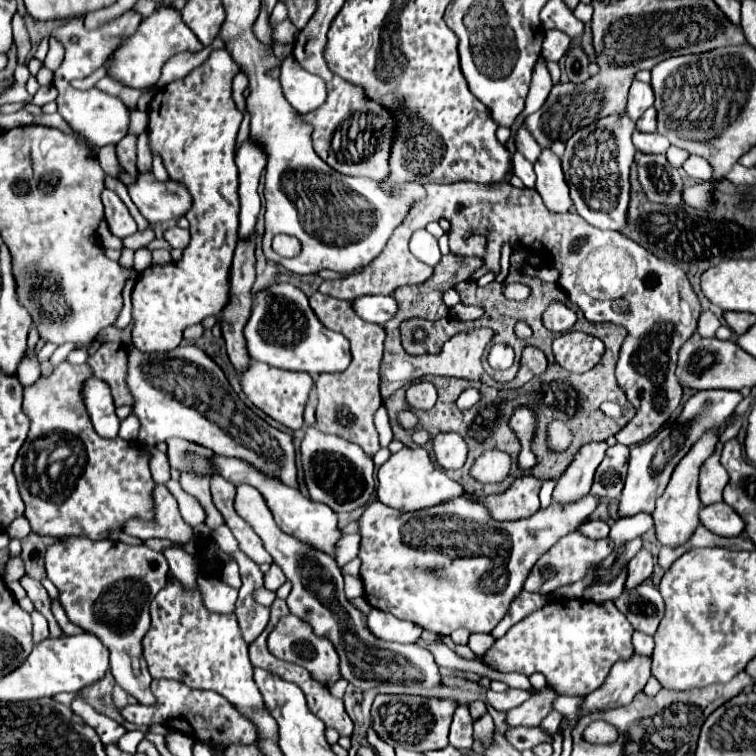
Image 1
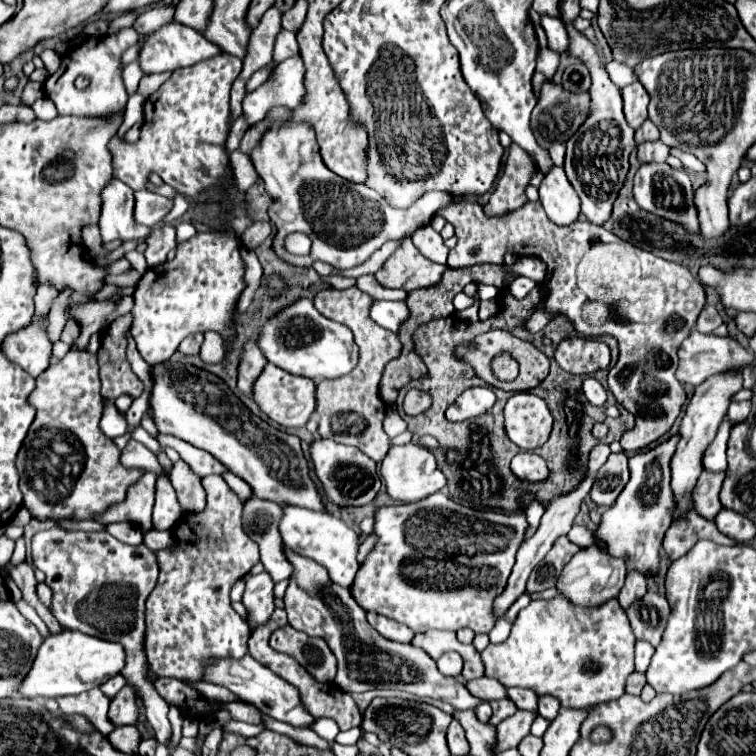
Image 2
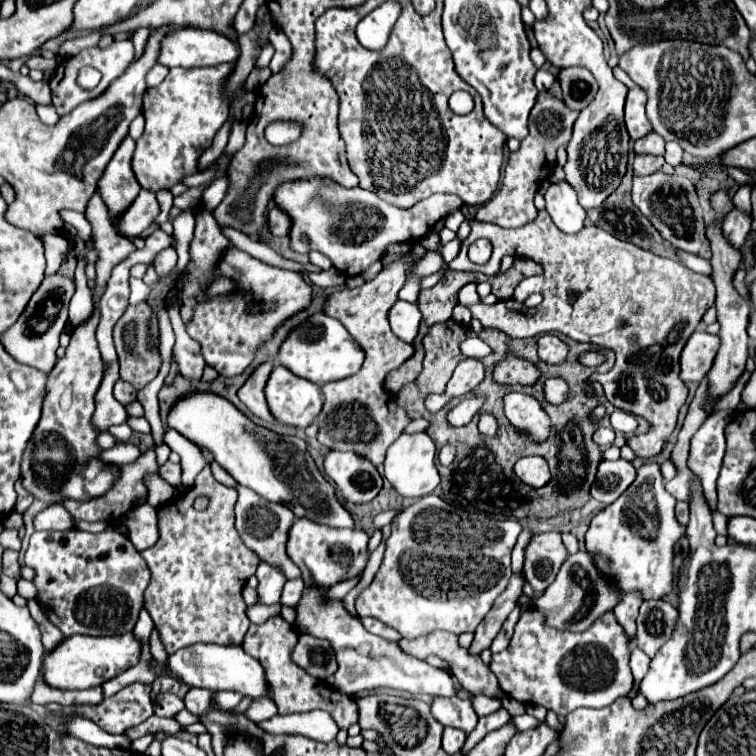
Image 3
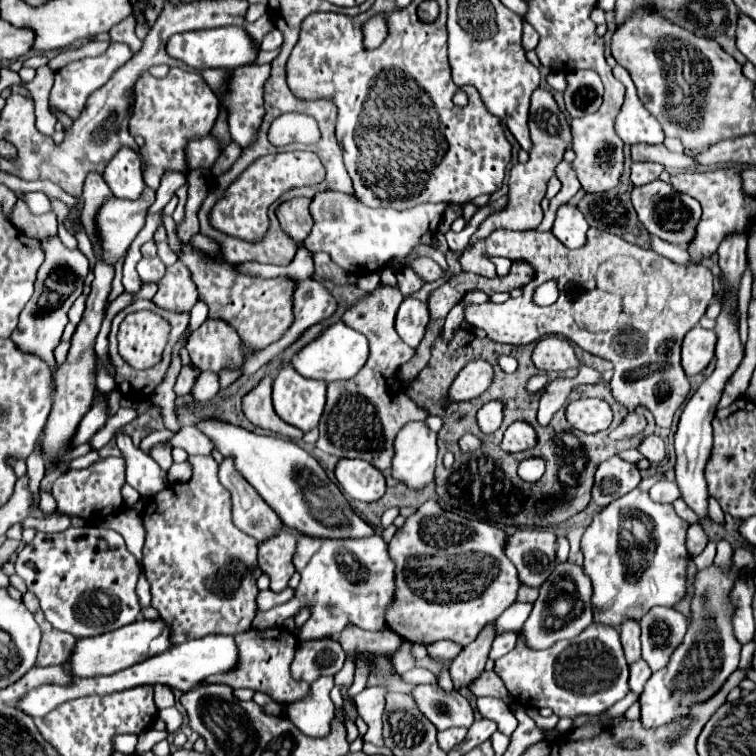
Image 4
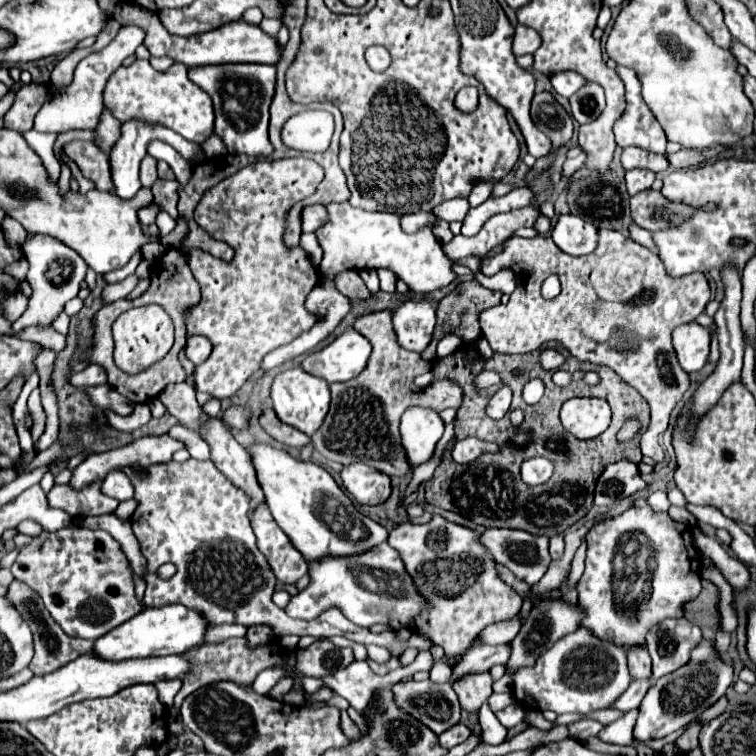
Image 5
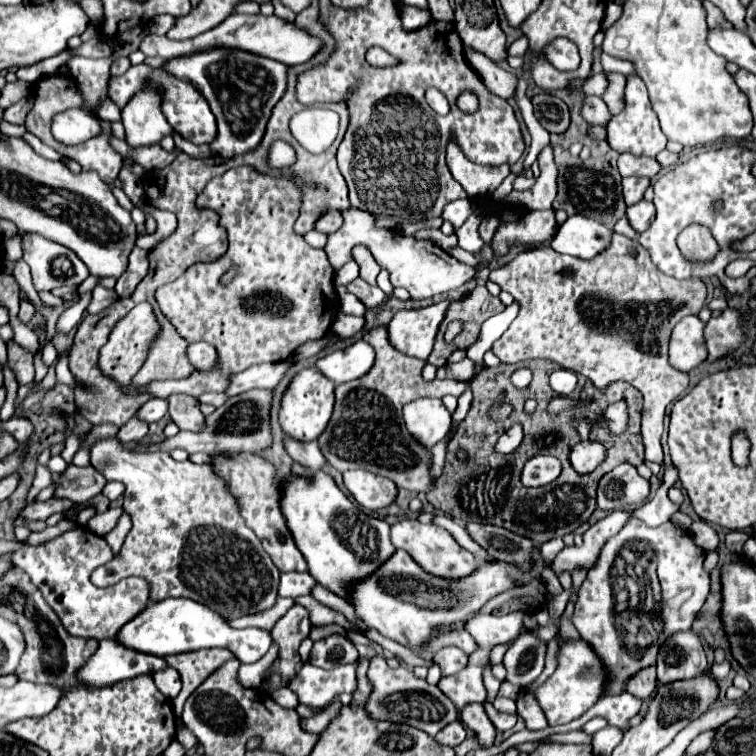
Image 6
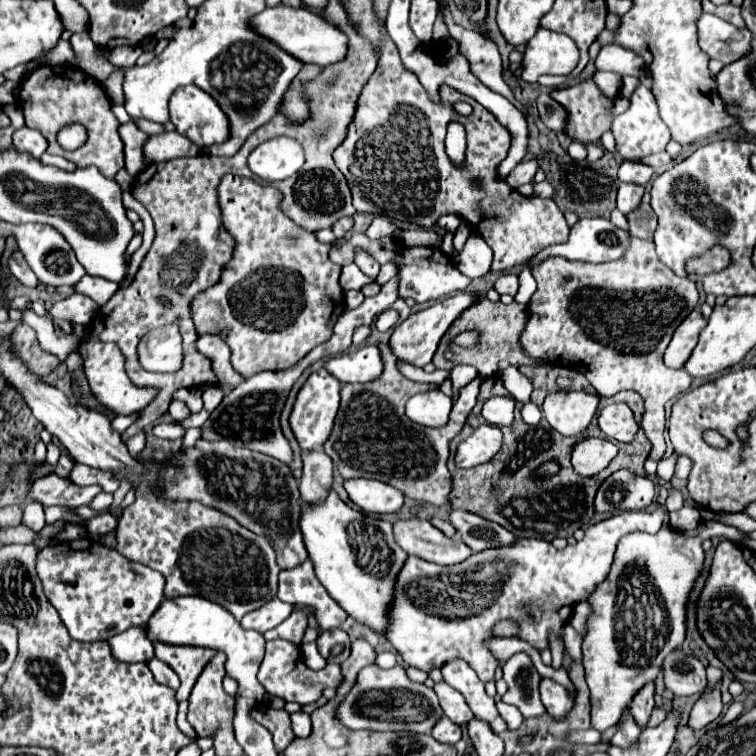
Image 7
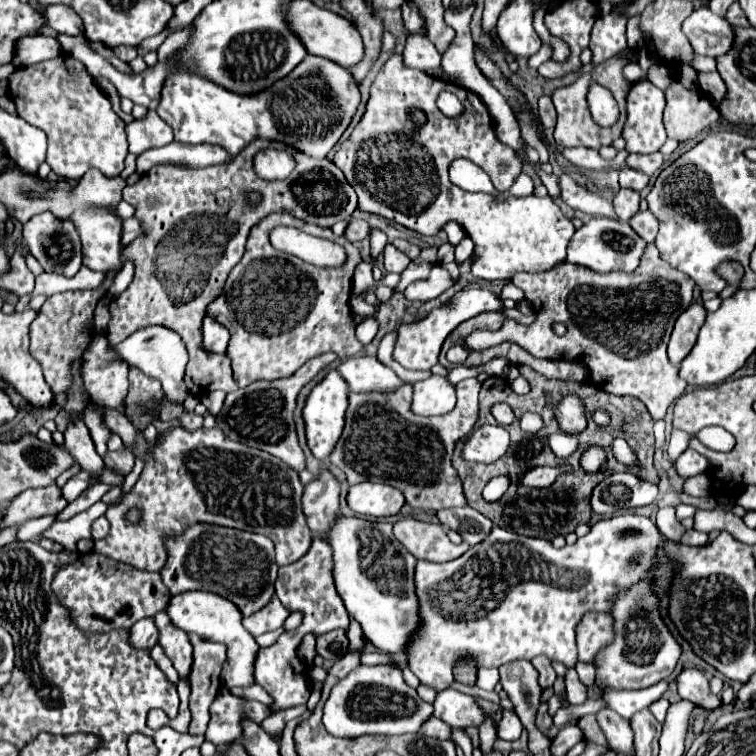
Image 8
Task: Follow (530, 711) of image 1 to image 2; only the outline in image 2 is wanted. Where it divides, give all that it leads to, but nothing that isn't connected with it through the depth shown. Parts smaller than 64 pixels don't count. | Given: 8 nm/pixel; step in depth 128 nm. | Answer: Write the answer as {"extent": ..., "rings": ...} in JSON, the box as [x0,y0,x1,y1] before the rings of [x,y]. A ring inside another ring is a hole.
{"extent":[492,710,536,754],"rings":[[[518,710],[514,716],[502,720],[496,728],[496,744],[492,748],[492,754],[498,754],[508,748],[516,748],[524,736],[530,734],[530,724],[536,718],[536,714]]]}

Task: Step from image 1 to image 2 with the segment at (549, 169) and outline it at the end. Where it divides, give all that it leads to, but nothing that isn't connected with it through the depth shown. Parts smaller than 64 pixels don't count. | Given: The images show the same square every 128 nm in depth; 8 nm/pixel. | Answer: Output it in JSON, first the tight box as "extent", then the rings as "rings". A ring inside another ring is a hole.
{"extent":[540,166,580,226],"rings":[[[554,166],[540,184],[540,200],[548,218],[558,226],[574,224],[580,216],[580,198],[562,168]]]}

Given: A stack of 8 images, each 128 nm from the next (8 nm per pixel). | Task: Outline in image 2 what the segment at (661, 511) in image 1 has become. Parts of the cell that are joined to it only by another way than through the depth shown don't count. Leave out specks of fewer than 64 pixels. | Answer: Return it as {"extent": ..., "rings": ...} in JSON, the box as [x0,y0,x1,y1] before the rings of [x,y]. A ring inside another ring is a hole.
{"extent":[670,370,742,516],"rings":[[[726,370],[726,372],[714,374],[714,376],[710,376],[710,380],[704,380],[696,388],[696,392],[686,408],[686,414],[682,418],[680,440],[678,440],[676,452],[670,460],[671,487],[674,488],[674,498],[678,500],[678,512],[674,512],[674,516],[680,516],[682,508],[692,508],[690,488],[694,488],[694,480],[698,480],[698,476],[702,472],[702,454],[704,454],[706,446],[714,440],[718,424],[726,416],[732,396],[738,390],[742,390],[742,372],[740,370]]]}

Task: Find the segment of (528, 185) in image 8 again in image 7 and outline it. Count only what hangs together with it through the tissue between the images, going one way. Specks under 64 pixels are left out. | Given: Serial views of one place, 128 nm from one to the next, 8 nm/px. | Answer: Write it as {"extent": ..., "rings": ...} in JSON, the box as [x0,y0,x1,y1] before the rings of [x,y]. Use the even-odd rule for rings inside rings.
{"extent":[506,160,538,188],"rings":[[[524,160],[524,162],[520,162],[520,164],[506,176],[506,178],[508,178],[508,184],[510,184],[512,188],[520,188],[522,184],[528,184],[528,182],[534,180],[536,170],[538,170],[536,160]]]}

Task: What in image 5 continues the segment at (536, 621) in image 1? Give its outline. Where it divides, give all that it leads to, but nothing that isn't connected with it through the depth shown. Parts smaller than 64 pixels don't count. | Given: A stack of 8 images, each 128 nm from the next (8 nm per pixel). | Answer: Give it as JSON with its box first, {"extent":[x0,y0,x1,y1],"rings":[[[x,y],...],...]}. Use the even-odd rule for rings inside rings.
{"extent":[512,628,630,714],"rings":[[[586,628],[560,638],[534,668],[520,668],[514,676],[512,694],[520,706],[534,710],[552,710],[556,714],[578,712],[588,714],[610,704],[628,688],[630,674],[626,666],[626,652],[616,644],[606,644],[590,636]]]}

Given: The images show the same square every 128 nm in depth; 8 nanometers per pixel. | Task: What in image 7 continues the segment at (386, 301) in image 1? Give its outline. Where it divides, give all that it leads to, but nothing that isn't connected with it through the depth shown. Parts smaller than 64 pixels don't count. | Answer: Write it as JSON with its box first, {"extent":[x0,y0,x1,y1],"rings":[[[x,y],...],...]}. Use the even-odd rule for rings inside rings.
{"extent":[390,292,482,368],"rings":[[[458,292],[454,296],[448,296],[446,300],[440,300],[436,302],[434,306],[422,310],[422,312],[416,312],[416,314],[410,314],[402,324],[398,324],[392,332],[392,338],[390,338],[390,348],[394,352],[396,358],[416,366],[416,368],[424,368],[428,362],[432,362],[432,356],[438,348],[438,342],[440,338],[446,334],[446,330],[450,328],[450,324],[464,312],[468,310],[470,306],[474,306],[482,296],[476,296],[476,294],[468,294],[468,292]]]}

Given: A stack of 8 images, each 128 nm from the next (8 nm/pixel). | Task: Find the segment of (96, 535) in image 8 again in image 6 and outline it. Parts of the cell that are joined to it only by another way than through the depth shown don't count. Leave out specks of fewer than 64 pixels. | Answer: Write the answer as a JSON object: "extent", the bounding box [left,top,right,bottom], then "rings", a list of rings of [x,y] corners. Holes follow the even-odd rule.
{"extent":[88,506,122,534],"rings":[[[114,506],[114,508],[108,508],[106,512],[100,512],[100,514],[96,514],[90,522],[88,522],[88,530],[90,532],[94,532],[94,534],[106,534],[106,532],[110,532],[116,524],[118,524],[118,518],[122,516],[122,508],[118,508],[118,506]]]}

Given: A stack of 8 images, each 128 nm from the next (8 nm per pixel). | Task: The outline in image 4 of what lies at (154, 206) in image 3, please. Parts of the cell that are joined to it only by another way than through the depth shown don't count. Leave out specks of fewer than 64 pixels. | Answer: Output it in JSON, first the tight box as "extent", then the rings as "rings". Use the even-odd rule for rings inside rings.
{"extent":[94,188,154,266],"rings":[[[144,188],[144,192],[140,194],[138,200],[120,200],[120,198],[108,198],[94,222],[96,222],[96,232],[98,232],[98,244],[100,244],[100,256],[102,256],[102,262],[114,266],[120,258],[124,258],[126,254],[126,248],[132,244],[132,240],[138,236],[138,232],[142,230],[144,226],[144,220],[146,220],[146,210],[150,208],[150,204],[154,202],[154,190],[152,188]]]}

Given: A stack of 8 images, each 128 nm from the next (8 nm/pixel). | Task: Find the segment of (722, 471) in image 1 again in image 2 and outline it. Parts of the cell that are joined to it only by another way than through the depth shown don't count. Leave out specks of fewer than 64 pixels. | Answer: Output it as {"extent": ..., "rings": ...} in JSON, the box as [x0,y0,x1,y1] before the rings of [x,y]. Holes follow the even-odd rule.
{"extent":[692,472,724,520],"rings":[[[702,472],[692,490],[692,506],[706,520],[714,520],[716,514],[722,510],[722,504],[718,500],[722,480],[724,480],[724,472],[718,474]]]}

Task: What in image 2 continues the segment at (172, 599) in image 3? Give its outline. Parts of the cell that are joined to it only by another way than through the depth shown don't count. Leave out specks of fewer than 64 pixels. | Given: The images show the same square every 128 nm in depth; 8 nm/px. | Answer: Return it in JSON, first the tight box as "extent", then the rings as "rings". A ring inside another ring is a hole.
{"extent":[146,474,260,680],"rings":[[[218,474],[202,478],[208,494],[208,506],[198,514],[182,514],[174,526],[174,546],[156,552],[160,576],[158,584],[146,600],[146,658],[158,676],[172,676],[178,680],[202,680],[202,662],[214,656],[242,658],[248,652],[248,622],[232,608],[230,588],[260,562],[258,546],[246,532],[242,532],[242,500]]]}

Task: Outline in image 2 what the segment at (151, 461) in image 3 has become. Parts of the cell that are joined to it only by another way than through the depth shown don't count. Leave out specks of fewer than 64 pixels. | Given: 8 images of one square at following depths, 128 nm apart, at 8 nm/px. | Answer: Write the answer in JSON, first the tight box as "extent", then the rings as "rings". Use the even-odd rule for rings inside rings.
{"extent":[94,470,156,532],"rings":[[[144,470],[136,484],[128,488],[128,494],[122,502],[108,506],[102,514],[94,516],[100,524],[110,522],[132,522],[140,526],[144,532],[152,528],[152,511],[156,492],[156,474]]]}

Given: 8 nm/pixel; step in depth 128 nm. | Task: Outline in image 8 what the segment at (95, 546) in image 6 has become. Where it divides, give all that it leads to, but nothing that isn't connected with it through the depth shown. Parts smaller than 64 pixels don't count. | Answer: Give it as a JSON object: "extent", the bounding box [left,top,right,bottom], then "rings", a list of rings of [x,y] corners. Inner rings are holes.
{"extent":[52,554,170,632],"rings":[[[82,554],[76,564],[60,568],[52,582],[58,600],[70,608],[74,622],[88,632],[110,632],[114,628],[130,628],[142,616],[156,616],[168,606],[170,594],[162,584],[160,574],[140,572],[128,564],[118,564],[106,556]]]}

